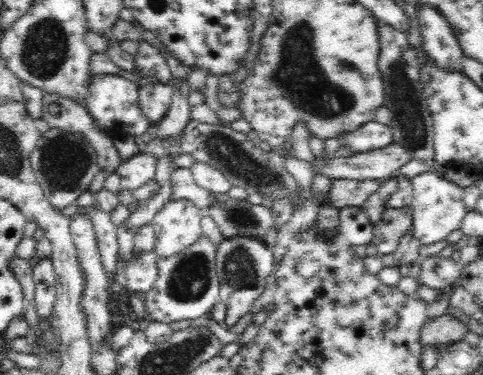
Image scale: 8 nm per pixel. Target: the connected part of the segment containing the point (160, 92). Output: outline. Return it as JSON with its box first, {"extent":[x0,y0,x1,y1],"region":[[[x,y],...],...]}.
{"extent":[138,82,173,124],"region":[[[149,82],[147,85],[138,87],[139,108],[153,124],[167,114],[172,96],[173,89],[170,84]]]}

